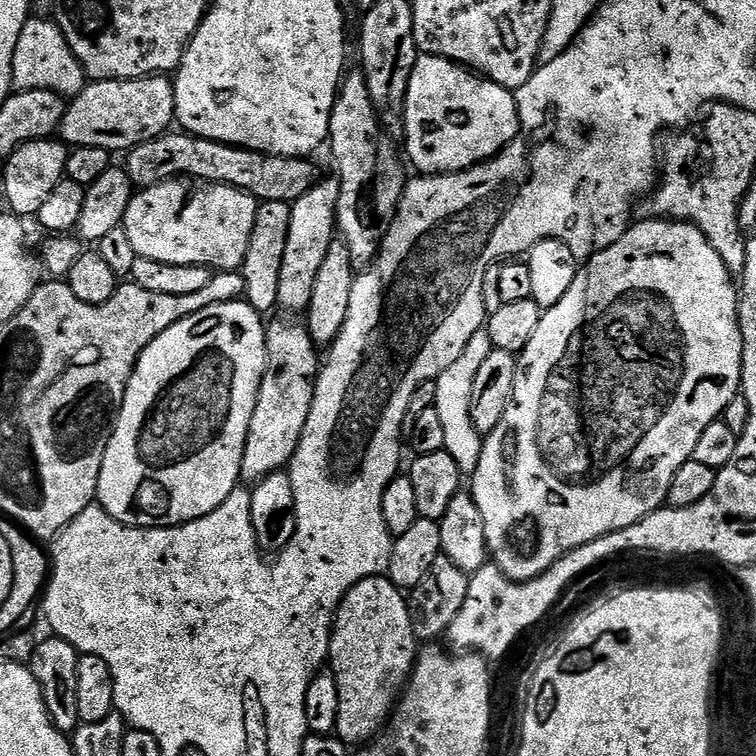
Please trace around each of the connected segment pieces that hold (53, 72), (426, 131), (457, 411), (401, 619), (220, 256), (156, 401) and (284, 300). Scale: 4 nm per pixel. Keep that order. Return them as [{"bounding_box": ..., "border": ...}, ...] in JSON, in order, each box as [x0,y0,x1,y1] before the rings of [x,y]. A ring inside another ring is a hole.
[{"bounding_box":[13,18,85,98],"border":[[[29,18],[26,26],[22,26],[22,34],[18,38],[18,46],[14,50],[13,89],[21,92],[48,89],[54,90],[65,98],[71,98],[84,89],[85,83],[84,67],[78,62],[74,50],[69,46],[59,26],[51,19]]]},{"bounding_box":[402,54,520,176],"border":[[[427,54],[421,55],[417,59],[414,66],[414,74],[410,74],[410,86],[404,99],[404,126],[402,129],[404,140],[408,143],[408,152],[406,148],[407,159],[410,164],[410,159],[412,159],[413,166],[417,168],[415,170],[417,173],[438,176],[450,172],[465,172],[468,168],[473,168],[475,164],[482,164],[485,160],[491,160],[493,156],[497,156],[519,132],[520,115],[518,114],[518,106],[516,105],[513,89],[498,86],[493,80],[485,80],[483,76],[465,68],[462,64],[456,63],[455,60],[447,60],[441,56],[430,56]]]},{"bounding_box":[434,330,492,474],"border":[[[481,330],[466,342],[466,350],[462,350],[462,355],[435,380],[437,384],[437,396],[434,407],[438,410],[438,415],[442,418],[442,427],[446,433],[444,451],[454,458],[458,464],[458,470],[462,474],[471,474],[476,471],[478,458],[484,449],[484,442],[480,432],[474,430],[470,422],[470,393],[474,387],[474,377],[478,375],[478,369],[486,362],[486,357],[492,352],[490,334],[487,330]]]},{"bounding_box":[327,575,418,746],"border":[[[387,575],[367,576],[341,599],[332,621],[332,637],[327,663],[338,682],[338,716],[335,735],[345,746],[364,746],[385,727],[394,705],[407,685],[416,666],[418,641],[414,626],[410,626],[410,610],[405,593],[392,585]]]},{"bounding_box":[123,178,258,272],"border":[[[180,178],[162,180],[160,183],[137,191],[124,215],[123,227],[130,234],[130,243],[137,256],[150,258],[154,262],[174,266],[202,266],[222,272],[243,269],[246,250],[250,246],[250,234],[254,228],[254,218],[258,201],[255,196],[232,188],[229,184],[205,183],[197,192],[191,192]]]},{"bounding_box":[98,300,266,528],"border":[[[231,300],[214,306],[206,306],[206,310],[198,310],[198,314],[190,314],[170,330],[158,334],[154,342],[146,346],[146,350],[138,358],[136,369],[132,372],[130,382],[126,386],[124,401],[120,413],[116,415],[116,425],[112,427],[112,437],[108,440],[106,454],[100,471],[98,504],[108,515],[120,524],[131,528],[177,528],[180,524],[194,522],[222,506],[226,498],[241,483],[240,467],[242,466],[242,450],[246,450],[246,434],[250,430],[250,418],[254,418],[254,406],[258,402],[258,390],[262,386],[262,374],[266,374],[266,324],[261,313],[255,312],[247,300]]]},{"bounding_box":[278,179,340,313],"border":[[[317,179],[314,187],[306,190],[297,200],[291,201],[290,234],[286,234],[286,255],[282,258],[282,270],[278,274],[278,305],[285,308],[285,313],[307,313],[310,306],[310,293],[314,290],[314,282],[322,261],[326,259],[326,250],[330,250],[330,242],[337,235],[336,207],[340,193],[339,179]]]}]

